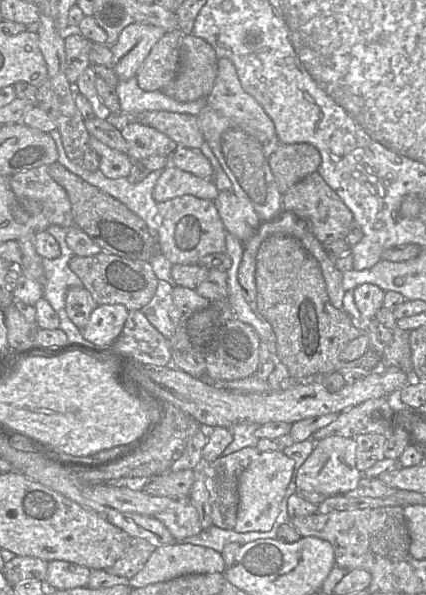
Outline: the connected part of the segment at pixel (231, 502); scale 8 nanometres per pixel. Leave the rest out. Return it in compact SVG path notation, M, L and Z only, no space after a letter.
M256 446L245 447L205 463L213 525L221 529L234 529L239 504L239 477L260 453Z

